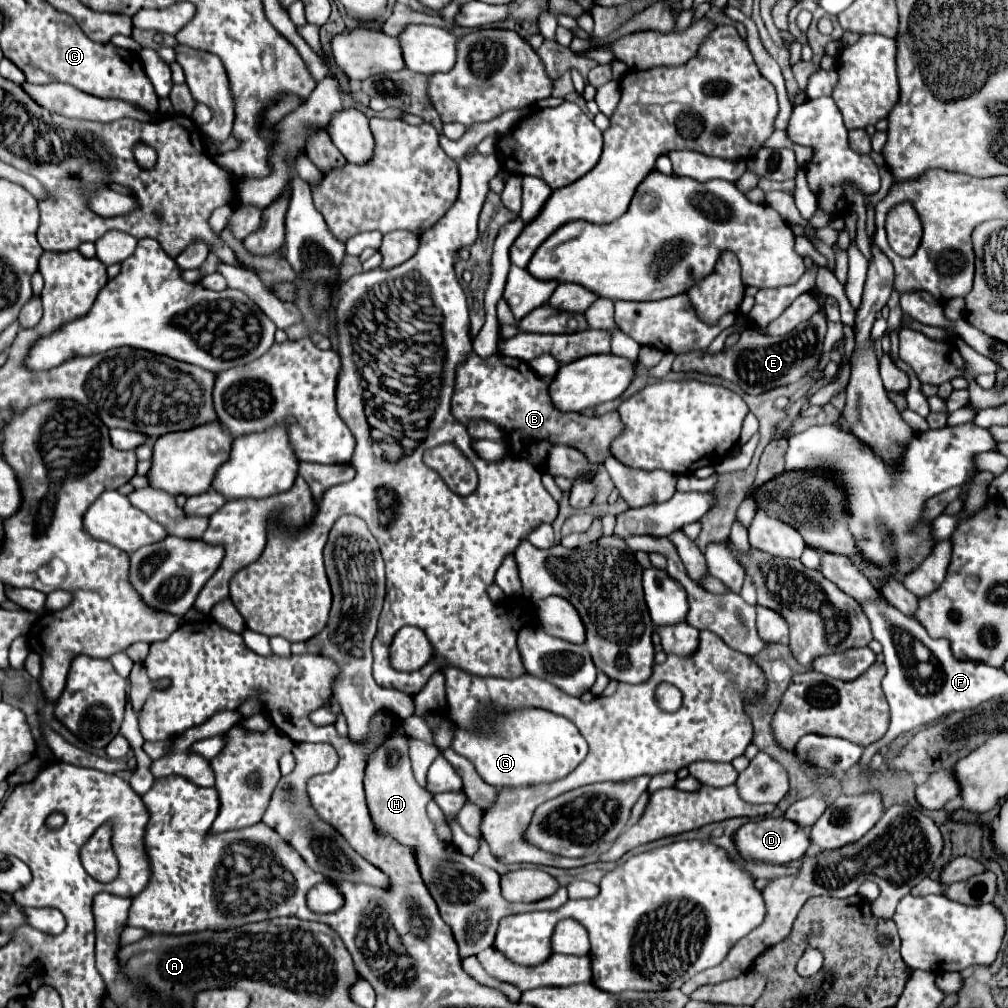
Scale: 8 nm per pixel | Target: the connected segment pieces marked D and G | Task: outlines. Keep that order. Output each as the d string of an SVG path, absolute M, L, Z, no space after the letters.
M767 817L761 821L751 821L747 825L743 825L737 835L735 835L735 843L737 849L741 851L741 855L749 861L765 861L765 863L777 863L777 865L785 865L789 861L797 861L805 855L805 851L811 845L809 833L797 825L795 821L789 821L785 817Z
M525 709L515 713L485 713L477 723L485 733L467 733L457 729L453 749L467 757L483 781L495 787L539 785L565 777L587 755L587 741L577 727L545 709Z

